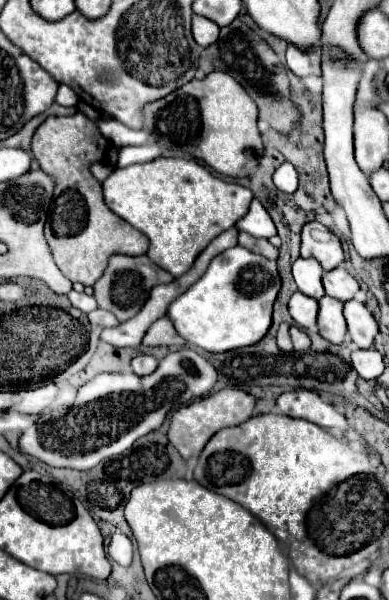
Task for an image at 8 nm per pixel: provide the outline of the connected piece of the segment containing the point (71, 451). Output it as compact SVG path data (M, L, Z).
M193 349L169 353L161 359L157 371L147 377L135 373L103 373L85 383L73 405L63 407L61 415L41 415L35 425L23 431L19 449L51 467L89 471L99 463L125 457L139 437L161 427L171 409L207 395L215 383L215 367Z

